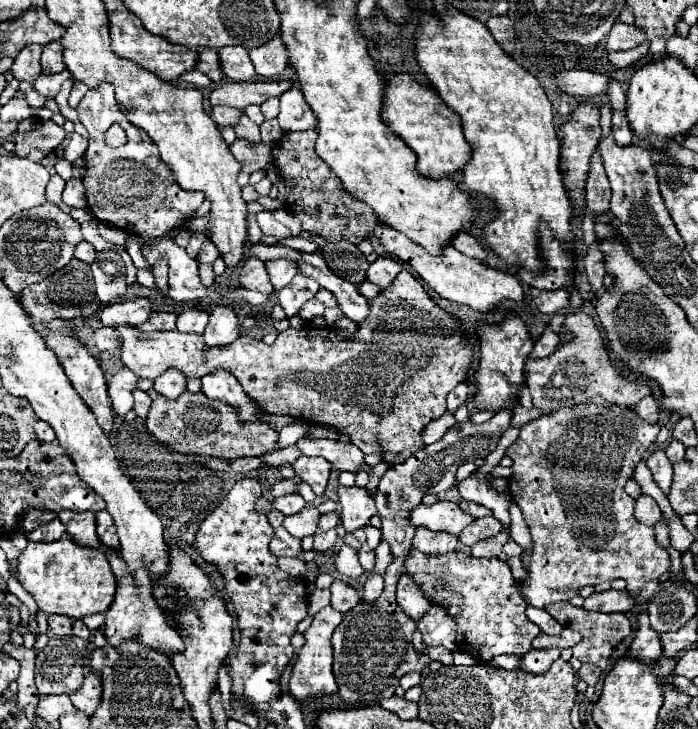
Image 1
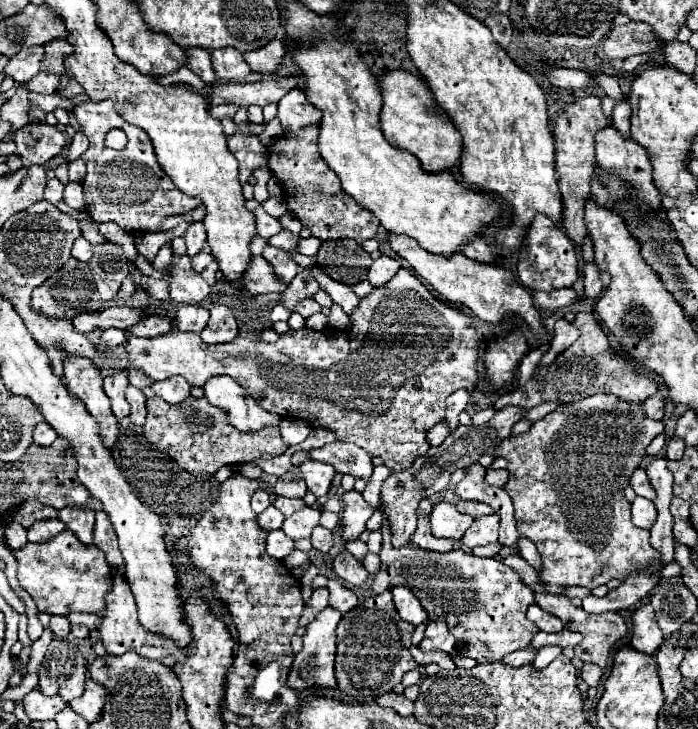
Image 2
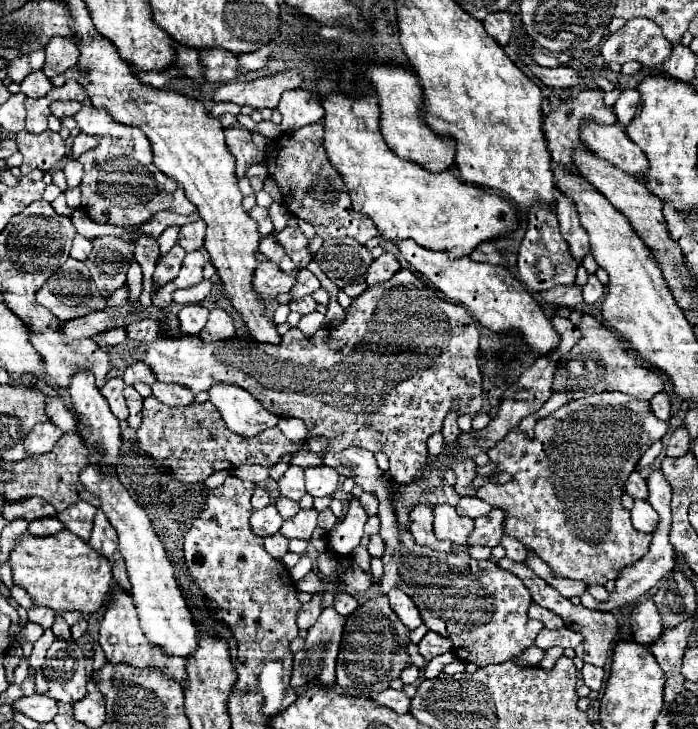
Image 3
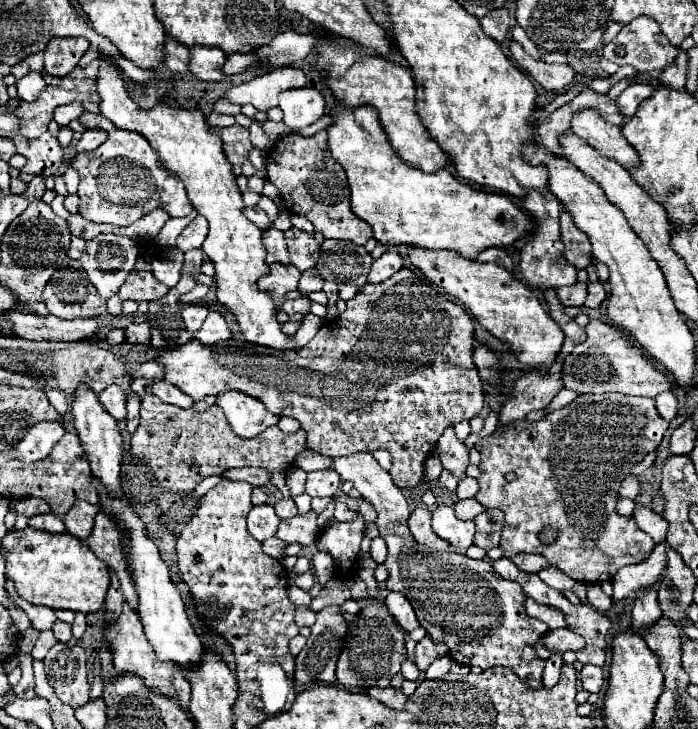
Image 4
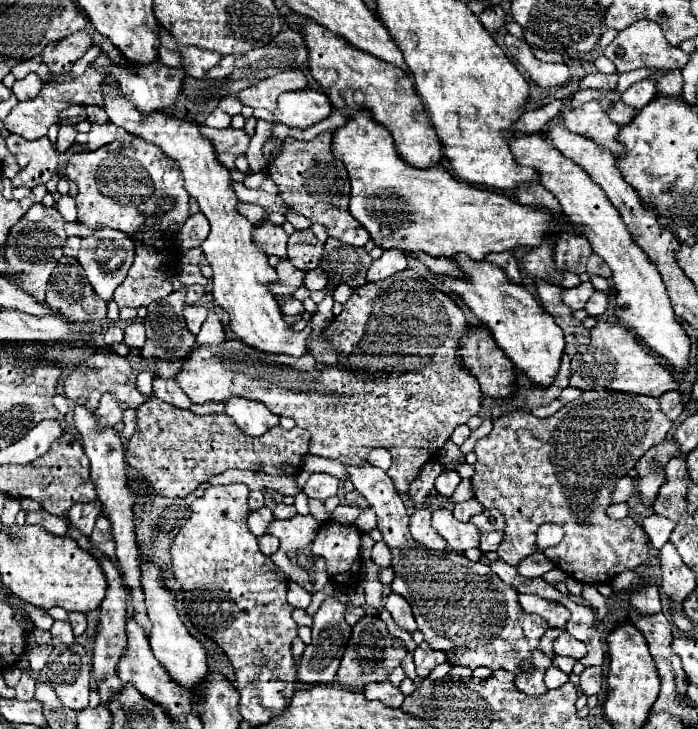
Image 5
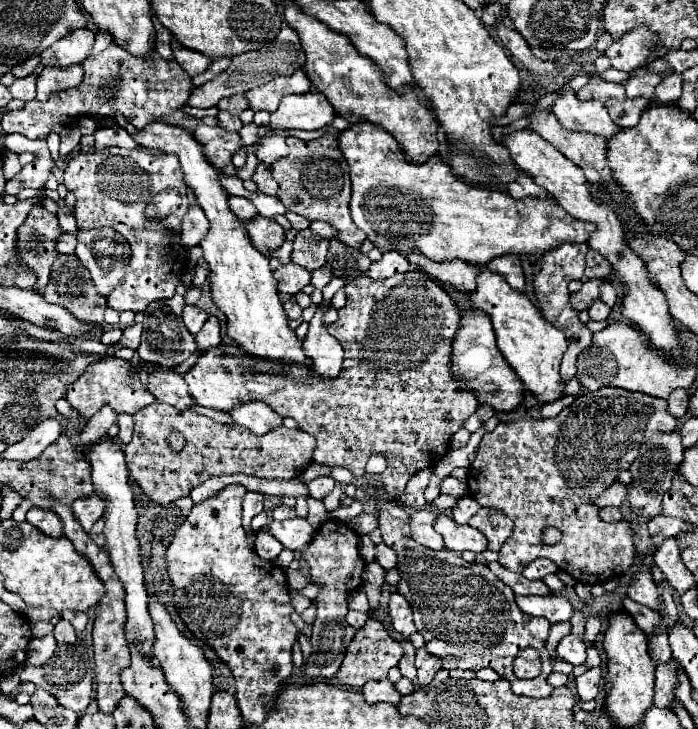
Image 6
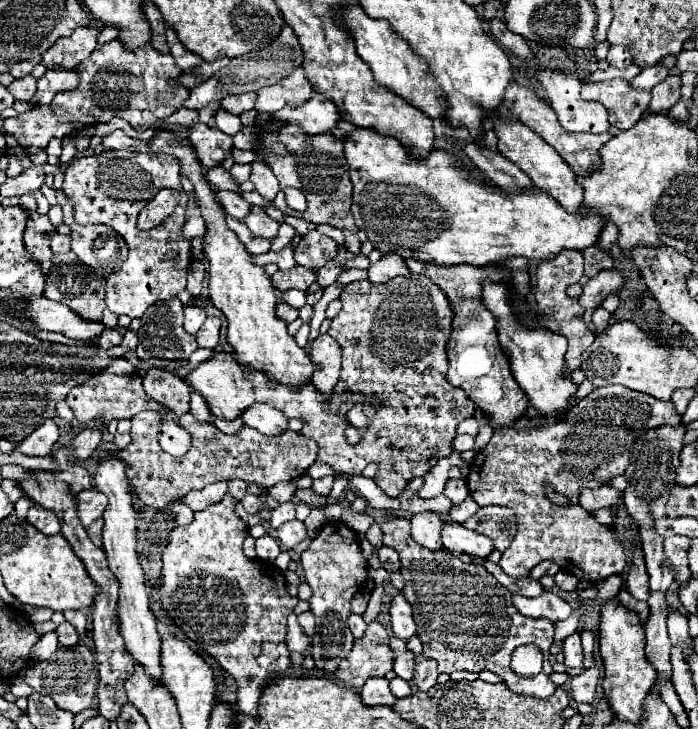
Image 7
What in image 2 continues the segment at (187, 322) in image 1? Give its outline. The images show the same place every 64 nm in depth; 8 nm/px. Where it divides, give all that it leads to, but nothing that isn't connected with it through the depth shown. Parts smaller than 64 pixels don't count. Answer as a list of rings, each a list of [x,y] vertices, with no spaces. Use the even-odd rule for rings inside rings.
[[[180,306],[174,322],[176,322],[176,328],[182,332],[200,334],[208,322],[208,310],[200,306]]]

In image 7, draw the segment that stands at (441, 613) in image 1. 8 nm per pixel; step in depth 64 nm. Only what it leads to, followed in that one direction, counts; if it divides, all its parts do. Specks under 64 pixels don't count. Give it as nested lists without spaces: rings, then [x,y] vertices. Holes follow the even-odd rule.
[[[416,656],[416,668],[414,668],[414,686],[422,692],[428,692],[436,684],[438,670],[436,670],[436,660],[428,660],[424,656]]]

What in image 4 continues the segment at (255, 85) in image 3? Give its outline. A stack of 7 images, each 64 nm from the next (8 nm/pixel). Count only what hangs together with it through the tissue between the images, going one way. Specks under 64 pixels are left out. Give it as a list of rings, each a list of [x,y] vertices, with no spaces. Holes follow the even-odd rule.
[[[278,68],[262,76],[252,78],[246,84],[234,86],[226,92],[226,98],[236,104],[252,104],[256,110],[270,110],[278,106],[278,94],[292,88],[304,88],[306,76],[300,68]]]

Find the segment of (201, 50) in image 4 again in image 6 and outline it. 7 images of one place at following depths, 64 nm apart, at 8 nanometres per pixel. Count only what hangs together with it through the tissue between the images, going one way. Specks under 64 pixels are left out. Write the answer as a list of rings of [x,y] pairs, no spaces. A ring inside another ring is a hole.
[[[172,38],[172,50],[174,50],[174,60],[176,60],[190,76],[202,74],[202,72],[208,68],[208,64],[212,62],[208,56],[196,52],[196,50],[184,48],[184,46],[182,46],[180,42],[176,42],[174,38]]]

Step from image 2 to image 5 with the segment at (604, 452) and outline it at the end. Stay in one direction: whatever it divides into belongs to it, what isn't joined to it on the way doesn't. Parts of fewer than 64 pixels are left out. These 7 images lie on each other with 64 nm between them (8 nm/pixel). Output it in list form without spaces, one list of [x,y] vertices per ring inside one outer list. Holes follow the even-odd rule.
[[[592,390],[582,392],[576,400],[566,404],[550,418],[536,418],[528,412],[516,412],[494,420],[494,428],[488,436],[476,442],[476,464],[474,464],[474,496],[484,508],[496,508],[506,516],[504,540],[497,550],[500,559],[516,567],[522,559],[538,551],[536,530],[544,522],[552,522],[564,528],[564,540],[558,546],[546,548],[544,556],[552,560],[560,570],[584,584],[610,582],[616,574],[638,568],[648,558],[648,546],[644,532],[632,518],[610,520],[606,508],[610,504],[612,486],[616,486],[618,474],[624,476],[624,468],[634,468],[642,452],[666,438],[672,428],[672,420],[660,412],[658,398]]]

